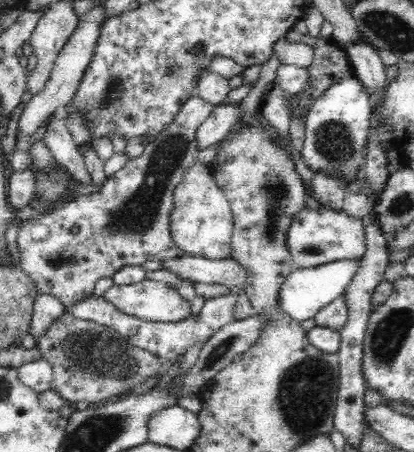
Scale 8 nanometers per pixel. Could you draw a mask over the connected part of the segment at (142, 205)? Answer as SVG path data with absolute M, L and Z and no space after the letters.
M200 96L190 97L163 133L144 148L144 153L132 161L126 161L126 165L111 179L107 179L98 192L72 198L74 191L83 184L73 178L73 183L69 182L64 195L56 201L30 199L28 207L37 212L27 220L20 220L16 256L19 259L18 267L36 284L37 295L48 292L56 296L62 304L63 314L68 315L74 305L94 295L94 285L102 277L111 277L124 266L141 266L152 259L176 261L186 255L172 244L169 229L174 191L179 187L186 169L196 163L199 151L197 132L213 109L214 105L206 103Z

